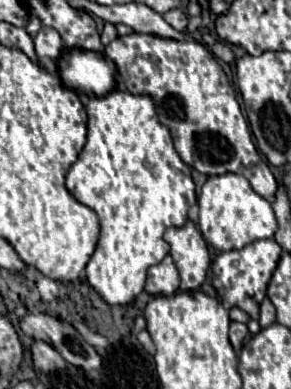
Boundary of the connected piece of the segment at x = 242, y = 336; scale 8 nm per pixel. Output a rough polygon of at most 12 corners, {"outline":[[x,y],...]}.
{"outline":[[230,323],[230,343],[236,353],[248,339],[246,325]]}

